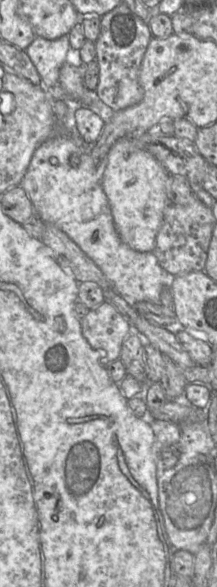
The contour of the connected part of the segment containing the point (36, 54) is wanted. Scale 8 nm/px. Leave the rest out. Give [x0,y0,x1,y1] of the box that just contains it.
[25,35,72,89]

